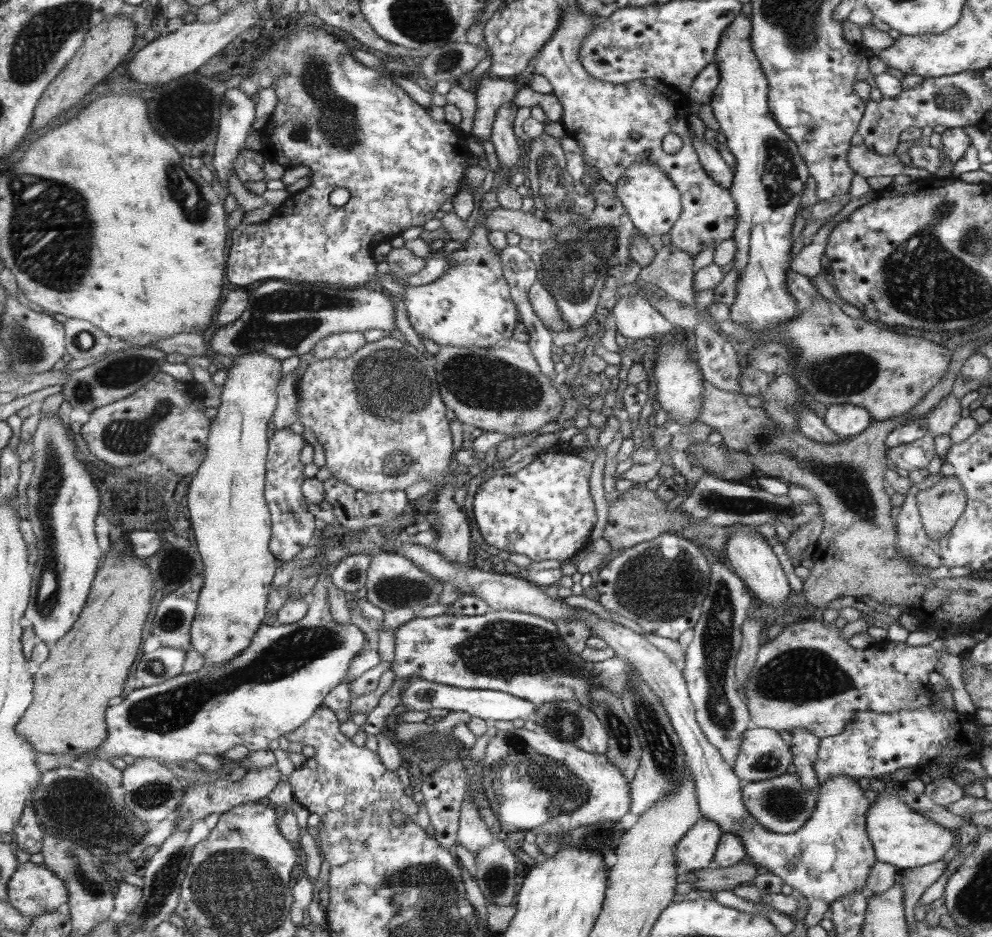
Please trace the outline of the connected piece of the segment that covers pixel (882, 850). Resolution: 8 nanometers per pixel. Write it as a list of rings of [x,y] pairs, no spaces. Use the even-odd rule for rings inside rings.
[[[905,785],[887,788],[886,793],[880,794],[871,802],[870,812],[867,813],[867,831],[874,843],[878,860],[888,862],[900,870],[920,868],[943,860],[944,854],[956,844],[958,834],[955,835],[953,829],[940,826],[922,814],[914,812],[906,802],[898,798],[900,789],[906,789]]]

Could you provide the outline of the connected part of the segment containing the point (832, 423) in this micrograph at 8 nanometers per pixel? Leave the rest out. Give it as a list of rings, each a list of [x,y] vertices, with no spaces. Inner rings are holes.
[[[853,404],[830,405],[824,416],[824,423],[840,437],[856,437],[864,433],[876,420],[871,411]]]

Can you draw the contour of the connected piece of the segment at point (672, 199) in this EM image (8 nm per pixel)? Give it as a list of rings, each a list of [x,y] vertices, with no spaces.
[[[636,161],[628,168],[624,178],[616,183],[616,194],[627,209],[631,222],[638,227],[640,233],[649,238],[652,235],[670,233],[683,212],[682,195],[675,182],[664,170],[650,161]]]

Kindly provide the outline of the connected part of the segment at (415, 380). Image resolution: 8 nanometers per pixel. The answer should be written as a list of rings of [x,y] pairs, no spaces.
[[[388,333],[376,342],[366,343],[362,348],[358,349],[354,355],[344,358],[330,357],[326,359],[316,359],[316,362],[308,364],[306,371],[300,375],[293,385],[296,392],[297,422],[304,426],[306,431],[310,430],[314,433],[316,440],[322,445],[324,453],[326,453],[326,467],[332,472],[332,476],[341,482],[348,484],[351,488],[359,489],[368,493],[380,493],[386,490],[402,490],[408,486],[424,480],[425,482],[433,482],[433,480],[441,481],[442,479],[434,479],[440,472],[444,472],[450,464],[452,458],[452,436],[450,436],[450,428],[448,428],[448,418],[446,418],[446,402],[444,398],[440,398],[438,394],[438,384],[436,384],[436,372],[434,366],[430,364],[430,360],[426,360],[422,356],[422,352],[418,352],[410,343],[404,343],[396,338],[392,338]]]

